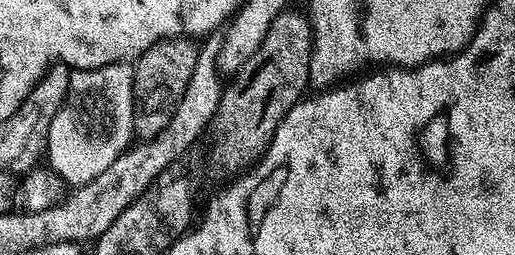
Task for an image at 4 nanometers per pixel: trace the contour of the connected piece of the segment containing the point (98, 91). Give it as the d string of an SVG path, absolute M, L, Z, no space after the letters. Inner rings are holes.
M109 63L95 71L70 73L66 102L52 117L46 154L48 165L62 179L81 185L100 177L135 138L133 129L133 71L130 63Z

